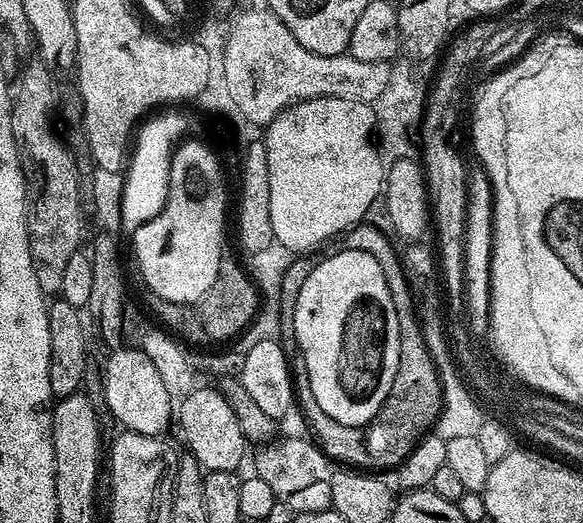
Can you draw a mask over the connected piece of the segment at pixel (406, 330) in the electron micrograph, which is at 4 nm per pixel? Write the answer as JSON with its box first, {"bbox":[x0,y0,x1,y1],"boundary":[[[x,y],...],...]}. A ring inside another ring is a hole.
{"bbox":[293,229,443,471],"boundary":[[[367,229],[361,242],[363,252],[371,253],[373,259],[381,263],[381,271],[385,275],[385,283],[397,311],[401,351],[397,355],[397,375],[393,375],[393,387],[389,387],[385,403],[379,408],[370,425],[360,427],[342,425],[337,423],[337,419],[325,415],[325,411],[321,411],[321,406],[317,404],[317,399],[313,399],[313,387],[308,387],[307,393],[293,393],[297,409],[303,412],[303,417],[311,428],[310,436],[319,449],[332,462],[343,467],[354,467],[359,471],[394,470],[402,465],[403,460],[417,447],[417,443],[434,430],[435,422],[443,409],[438,368],[430,357],[429,347],[422,337],[422,327],[415,317],[414,303],[404,273],[404,262],[399,253],[395,254],[395,249],[391,246],[392,238],[388,237],[379,229]]]}

